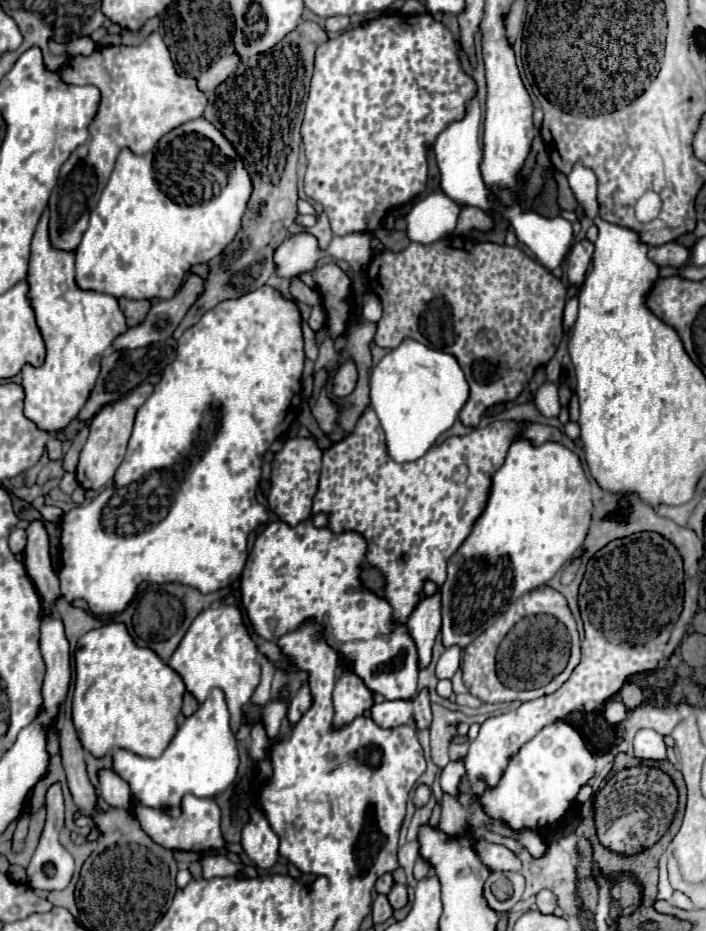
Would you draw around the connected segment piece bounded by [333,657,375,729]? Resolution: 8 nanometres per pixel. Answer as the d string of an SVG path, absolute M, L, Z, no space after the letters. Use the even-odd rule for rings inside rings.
M339 657L341 665L341 677L335 683L333 691L333 705L335 705L335 729L345 727L351 723L351 719L367 713L375 701L373 701L373 691L355 675L351 663L343 663Z

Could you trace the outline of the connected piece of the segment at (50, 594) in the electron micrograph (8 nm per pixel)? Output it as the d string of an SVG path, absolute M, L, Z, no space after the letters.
M41 519L31 521L27 527L27 547L23 557L27 575L33 579L39 595L45 601L45 611L49 613L53 607L53 601L59 597L59 577L55 575L51 567L49 557L49 537L45 531L45 525Z

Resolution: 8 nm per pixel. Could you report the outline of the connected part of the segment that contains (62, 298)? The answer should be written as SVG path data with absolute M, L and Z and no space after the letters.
M49 209L41 215L37 231L31 243L29 261L29 297L35 309L37 325L45 339L45 361L39 367L25 365L23 389L25 389L25 415L41 429L55 433L61 431L87 403L89 393L99 375L101 353L127 331L125 315L117 305L117 299L107 293L85 291L75 283L75 251L55 251L47 239Z

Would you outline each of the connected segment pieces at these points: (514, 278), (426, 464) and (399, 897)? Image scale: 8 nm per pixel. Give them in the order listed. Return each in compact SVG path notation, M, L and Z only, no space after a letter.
M447 237L443 241L435 241L435 243L429 243L429 245L423 245L423 243L409 243L403 251L399 253L393 253L393 251L383 251L379 255L375 255L369 263L369 283L371 283L371 289L375 291L375 295L379 297L381 305L383 305L383 317L379 319L377 323L377 335L375 335L375 343L379 347L387 347L387 349L395 349L403 339L411 337L431 349L439 349L439 351L447 351L451 355L457 357L463 373L465 373L465 379L471 387L471 395L469 395L469 401L465 403L465 407L461 409L459 413L459 419L463 425L469 425L469 427L475 427L481 419L481 415L485 413L485 409L489 409L491 405L497 405L497 403L509 403L509 401L515 401L525 385L533 379L535 371L541 367L541 365L547 365L551 361L551 357L555 355L557 351L557 335L559 335L559 343L561 343L561 337L563 337L563 329L561 329L561 317L563 317L563 307L565 307L565 299L567 299L567 287L561 283L561 279L557 279L547 267L543 267L541 263L533 261L531 257L527 257L519 247L509 247L509 245L499 245L499 243L469 243L469 251L465 249L463 245L463 239L455 239L455 237Z
M371 407L363 411L355 429L329 447L323 453L323 469L319 491L313 499L313 515L325 513L327 527L335 533L355 531L367 539L365 559L371 567L379 569L385 579L385 599L391 603L393 619L397 625L405 625L411 611L421 601L421 591L427 581L433 581L437 587L445 583L447 559L457 551L457 547L471 533L475 519L481 515L485 501L489 497L491 475L503 465L505 453L513 439L525 437L535 445L549 441L559 441L561 431L555 427L539 423L513 423L513 421L495 421L483 429L473 429L463 437L449 437L445 443L431 447L427 455L409 463L395 463L385 449L385 435L379 425L379 419Z
M393 885L393 889L391 889L391 893L387 895L389 897L389 901L391 901L391 907L393 909L401 909L401 907L405 907L407 905L407 887L405 885Z

